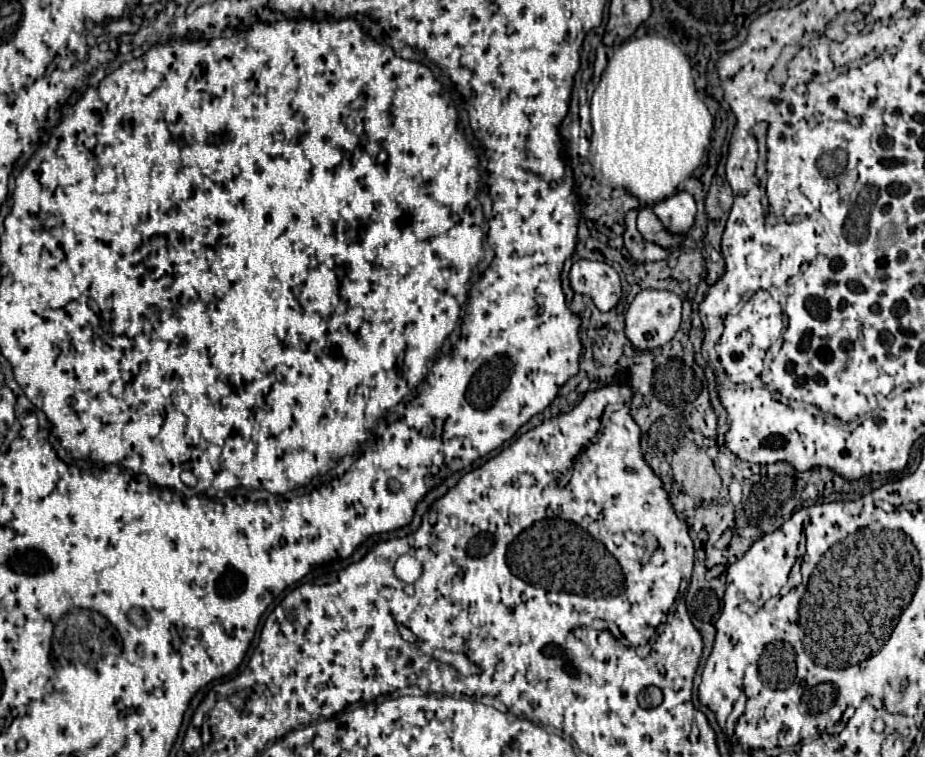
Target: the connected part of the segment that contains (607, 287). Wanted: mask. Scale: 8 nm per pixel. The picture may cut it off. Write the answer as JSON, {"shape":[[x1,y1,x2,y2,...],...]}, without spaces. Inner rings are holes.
{"shape":[[577,260,569,270,569,284,573,292,591,296,601,312,611,310,621,298,619,274,605,262]]}

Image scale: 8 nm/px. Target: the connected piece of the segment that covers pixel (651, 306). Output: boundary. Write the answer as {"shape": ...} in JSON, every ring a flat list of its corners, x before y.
{"shape":[[641,290,625,312,625,336,641,350,667,344,681,324,681,298,669,290]]}

